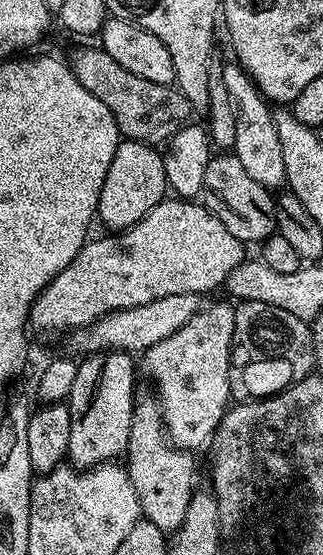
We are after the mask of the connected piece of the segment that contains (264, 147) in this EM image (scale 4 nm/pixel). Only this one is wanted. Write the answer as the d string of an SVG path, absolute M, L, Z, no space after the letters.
M237 64L222 66L224 84L228 84L228 92L232 92L232 100L236 100L238 119L236 120L236 144L232 153L244 164L244 169L256 184L267 188L282 186L286 181L284 172L284 155L280 149L278 126L274 122L274 110L271 103L262 97L261 91L254 85L250 75Z

